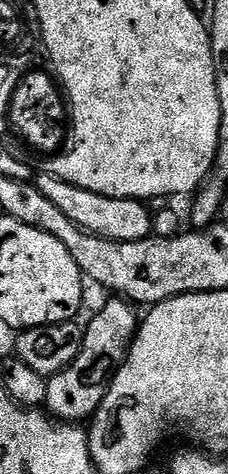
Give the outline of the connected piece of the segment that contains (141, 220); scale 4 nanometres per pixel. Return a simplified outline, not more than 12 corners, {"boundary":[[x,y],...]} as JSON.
{"boundary":[[47,171],[42,195],[86,232],[122,243],[153,236],[143,200],[98,195]]}

